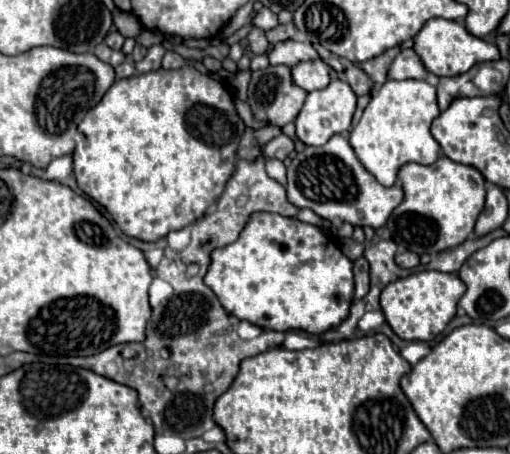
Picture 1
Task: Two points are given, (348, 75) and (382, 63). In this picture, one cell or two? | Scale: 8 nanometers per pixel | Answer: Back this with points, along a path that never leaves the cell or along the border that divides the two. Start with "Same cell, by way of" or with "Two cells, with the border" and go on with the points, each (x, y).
Two cells, with the border (358, 64), (359, 68), (361, 68), (361, 70), (364, 70), (368, 74), (368, 77), (371, 77), (371, 80), (373, 82), (376, 82), (377, 86)

